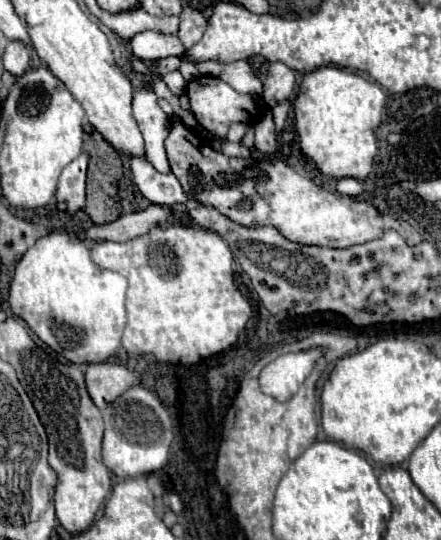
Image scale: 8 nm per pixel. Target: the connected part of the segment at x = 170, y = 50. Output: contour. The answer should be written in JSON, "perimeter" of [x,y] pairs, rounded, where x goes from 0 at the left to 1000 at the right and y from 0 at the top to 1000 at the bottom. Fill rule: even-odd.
{"perimeter":[[[351,56],[315,59],[297,70],[297,96],[324,115],[347,115],[379,104],[410,104],[415,81],[401,63],[370,63]]]}

